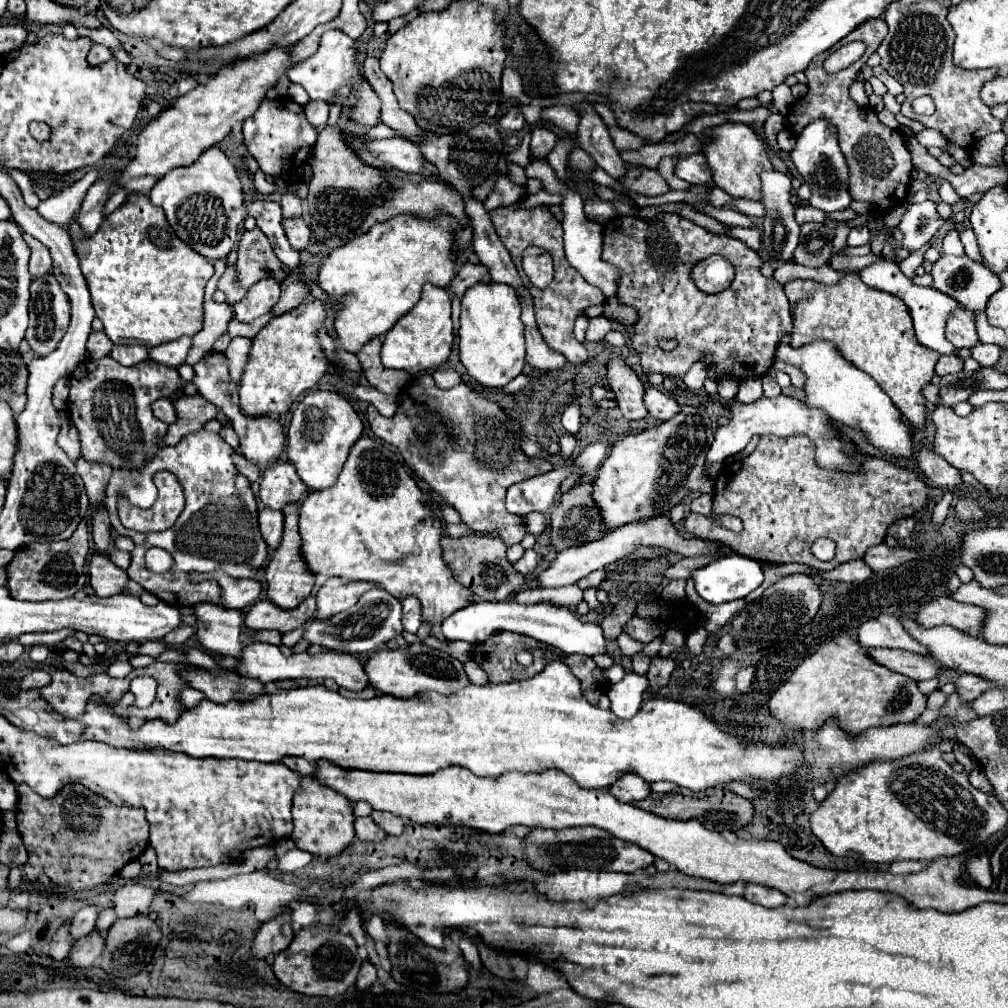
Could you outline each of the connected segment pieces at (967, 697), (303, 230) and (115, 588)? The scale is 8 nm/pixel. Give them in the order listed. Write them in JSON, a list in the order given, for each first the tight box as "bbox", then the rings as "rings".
[{"bbox":[954,674,992,702],"rings":[[[962,674],[962,676],[954,682],[954,686],[956,686],[956,694],[958,694],[960,700],[964,700],[964,702],[972,702],[972,700],[978,698],[984,690],[992,688],[990,682],[984,682],[982,678],[976,678],[976,676],[972,676],[972,674]]]},{"bbox":[282,218,310,250],"rings":[[[286,218],[282,222],[286,236],[290,240],[290,244],[294,246],[294,250],[304,250],[308,246],[310,240],[310,228],[306,226],[304,218]]]},{"bbox":[88,554,128,598],"rings":[[[94,554],[88,562],[88,576],[90,576],[90,586],[94,588],[94,594],[100,598],[120,594],[124,590],[124,584],[128,582],[128,574],[114,566],[108,556],[104,554]]]}]

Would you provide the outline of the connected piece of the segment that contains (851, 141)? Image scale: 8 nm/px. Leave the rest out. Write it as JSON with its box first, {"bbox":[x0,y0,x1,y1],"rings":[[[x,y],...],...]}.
{"bbox":[786,18,912,214],"rings":[[[876,18],[876,20],[872,20],[872,22],[866,22],[864,26],[858,26],[854,32],[851,32],[848,36],[840,40],[840,42],[836,43],[841,44],[841,41],[860,41],[866,44],[866,52],[864,52],[864,56],[862,56],[858,62],[854,62],[852,66],[840,70],[838,74],[826,74],[824,68],[822,68],[822,62],[828,58],[828,54],[831,54],[832,51],[834,51],[836,45],[832,46],[829,50],[818,54],[818,56],[814,58],[814,62],[810,62],[810,66],[808,66],[808,70],[806,70],[806,78],[808,78],[808,94],[806,94],[802,100],[798,100],[798,102],[794,104],[794,108],[788,112],[788,116],[786,116],[788,130],[790,130],[790,134],[794,134],[794,136],[798,136],[806,124],[810,124],[810,122],[814,122],[814,120],[818,120],[818,118],[822,118],[822,120],[826,120],[826,122],[830,122],[830,124],[836,126],[836,138],[838,138],[838,144],[840,144],[844,156],[848,158],[852,198],[854,198],[854,200],[860,200],[860,202],[870,202],[878,214],[884,214],[884,212],[892,210],[894,206],[902,204],[902,202],[908,198],[908,192],[910,192],[912,158],[910,158],[910,152],[906,150],[904,136],[902,136],[898,130],[892,130],[892,128],[888,128],[886,124],[882,124],[872,108],[862,108],[862,106],[858,106],[858,104],[850,98],[848,88],[850,88],[850,84],[856,80],[856,76],[858,76],[860,68],[866,64],[868,56],[874,54],[876,48],[880,46],[880,42],[886,38],[886,34],[888,34],[888,26],[886,26],[886,22],[880,20],[880,18]]]}

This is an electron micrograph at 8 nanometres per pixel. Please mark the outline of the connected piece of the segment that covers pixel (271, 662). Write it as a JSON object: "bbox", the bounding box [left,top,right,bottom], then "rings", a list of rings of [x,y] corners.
{"bbox":[234,642,368,690],"rings":[[[254,642],[254,644],[244,646],[242,652],[240,652],[240,664],[234,668],[234,672],[238,672],[240,676],[246,676],[246,678],[256,678],[262,684],[306,676],[306,678],[332,678],[338,686],[342,686],[346,690],[364,690],[368,686],[368,676],[364,674],[362,664],[350,654],[298,652],[298,654],[288,654],[286,656],[280,650],[280,646],[264,644],[264,642]]]}

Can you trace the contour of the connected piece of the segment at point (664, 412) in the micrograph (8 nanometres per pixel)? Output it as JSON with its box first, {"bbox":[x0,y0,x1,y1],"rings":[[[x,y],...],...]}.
{"bbox":[644,386,680,420],"rings":[[[648,386],[646,388],[646,396],[644,396],[644,404],[648,406],[650,416],[660,418],[660,420],[670,420],[680,412],[678,402],[672,396],[664,396],[660,390]]]}

